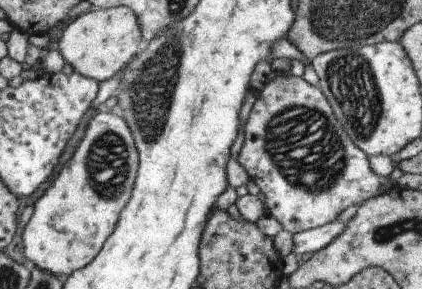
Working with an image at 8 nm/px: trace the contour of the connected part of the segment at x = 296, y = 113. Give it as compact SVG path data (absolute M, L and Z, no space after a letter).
M272 72L254 96L249 118L243 126L245 136L237 154L237 162L257 186L258 192L263 194L266 213L275 218L287 232L295 234L333 222L347 206L366 201L377 190L387 190L391 183L396 186L390 178L377 177L371 172L367 157L349 140L341 123L333 118L327 99L316 85L287 72L282 75Z

